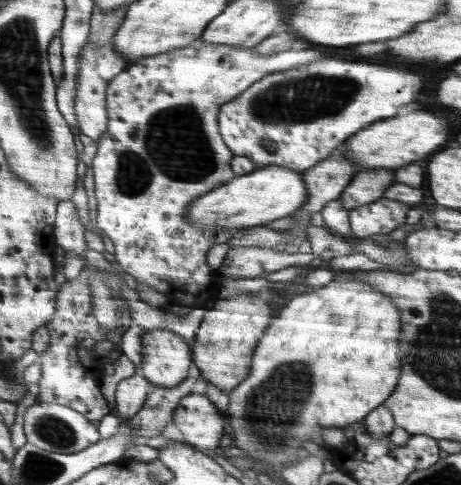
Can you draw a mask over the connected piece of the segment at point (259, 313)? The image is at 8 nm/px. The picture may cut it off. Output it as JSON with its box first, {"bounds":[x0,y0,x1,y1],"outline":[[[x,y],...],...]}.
{"bounds":[192,293,271,393],"outline":[[[253,293],[217,300],[213,308],[205,312],[192,346],[194,363],[201,371],[201,377],[228,393],[247,379],[252,373],[255,347],[258,347],[269,328],[269,319],[271,307]]]}

